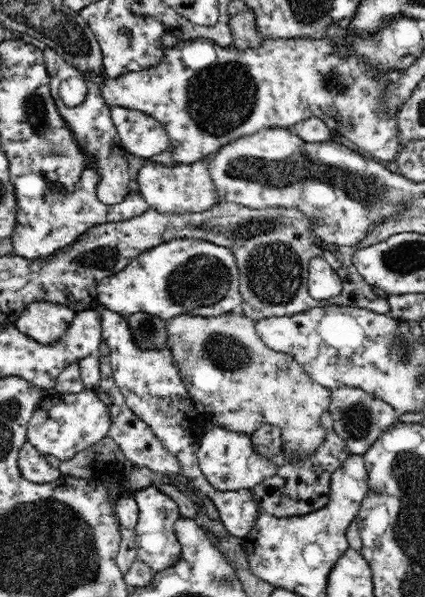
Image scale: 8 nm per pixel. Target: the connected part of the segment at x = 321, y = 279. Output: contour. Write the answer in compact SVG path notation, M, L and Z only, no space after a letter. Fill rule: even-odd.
M315 257L309 265L307 286L311 296L318 300L331 301L342 291L342 280L332 266L321 257Z

